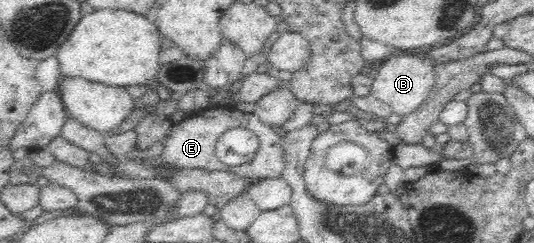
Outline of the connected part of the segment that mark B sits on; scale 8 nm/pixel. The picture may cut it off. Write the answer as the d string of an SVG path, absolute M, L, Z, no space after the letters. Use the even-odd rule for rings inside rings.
M401 53L389 56L382 61L370 63L373 77L372 94L391 107L391 112L407 116L427 98L435 84L435 65L429 58L417 57L415 53Z

